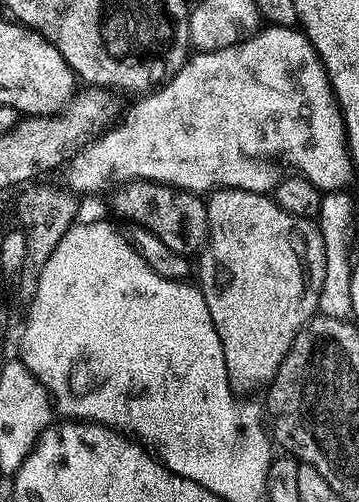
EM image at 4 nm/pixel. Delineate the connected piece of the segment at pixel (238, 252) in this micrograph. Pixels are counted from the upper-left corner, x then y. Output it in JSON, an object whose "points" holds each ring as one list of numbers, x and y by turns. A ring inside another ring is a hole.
{"points":[[215,188,204,202,206,237,204,248,197,258,199,261,196,261,196,281,220,335,230,387,235,394,250,395,253,389,269,386,296,335,318,313,318,296,324,283,326,262,324,239,311,218,284,211,274,202,273,196,265,193]]}

